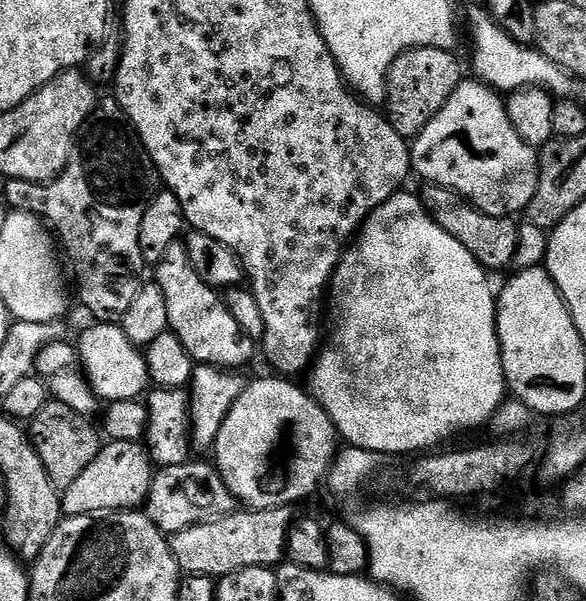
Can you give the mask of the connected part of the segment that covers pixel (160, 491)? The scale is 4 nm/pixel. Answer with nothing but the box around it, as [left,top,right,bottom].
[143,461,235,537]

